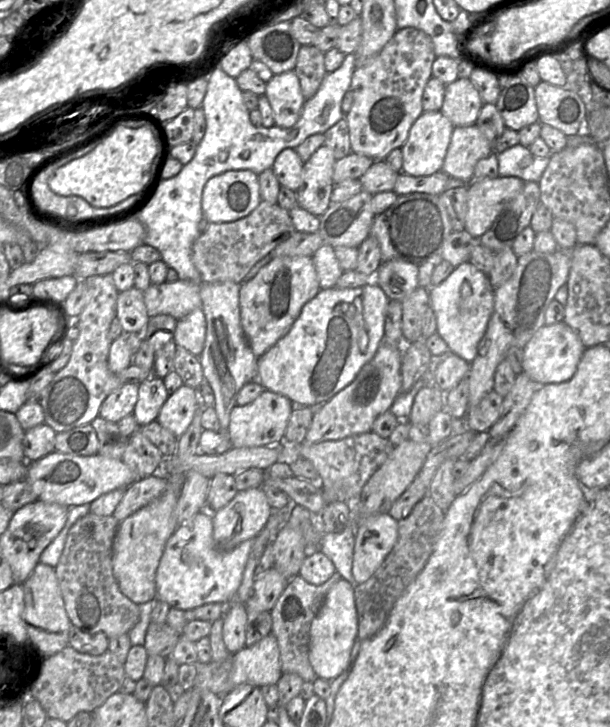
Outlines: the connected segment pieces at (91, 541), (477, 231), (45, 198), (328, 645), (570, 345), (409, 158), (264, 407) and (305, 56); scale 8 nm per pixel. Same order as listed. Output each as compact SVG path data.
M88 513L79 518L68 531L55 567L71 624L89 634L103 633L108 639L128 633L140 617L139 605L121 592L112 570L112 543L119 523L112 515Z
M517 177L473 180L468 185L464 230L479 239L523 185L524 181Z
M58 164L42 170L31 181L29 195L36 208L64 220L84 219L112 212L112 207L93 207L76 195L59 196L53 193L48 186L48 178L56 169Z
M342 578L327 592L310 627L309 661L318 677L333 680L347 668L357 635L355 586Z
M563 321L543 325L523 348L522 370L539 385L560 383L573 377L586 348L577 333Z
M424 111L401 147L402 172L429 176L442 170L454 125L440 111Z
M265 389L254 401L244 406L236 405L230 413L228 437L234 448L273 446L284 443L284 434L295 405L285 396Z
M302 45L294 69L304 99L314 96L327 71L324 66L324 52L313 45Z

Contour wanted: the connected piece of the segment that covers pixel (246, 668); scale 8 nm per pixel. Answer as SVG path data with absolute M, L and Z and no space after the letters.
M270 633L252 646L245 646L233 657L230 691L249 684L264 686L277 684L282 675L280 650L274 634Z

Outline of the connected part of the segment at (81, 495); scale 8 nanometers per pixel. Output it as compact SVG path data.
M53 451L39 460L28 462L25 481L31 486L37 500L65 507L90 504L103 494L118 488L127 488L134 481L132 470L121 460L100 454L78 456Z

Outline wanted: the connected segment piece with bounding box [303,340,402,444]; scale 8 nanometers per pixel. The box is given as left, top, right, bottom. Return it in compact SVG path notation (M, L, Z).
M383 340L374 357L361 368L355 379L331 399L314 409L312 422L303 443L316 444L341 440L371 432L376 418L388 411L400 394L401 364L402 344L387 344Z

